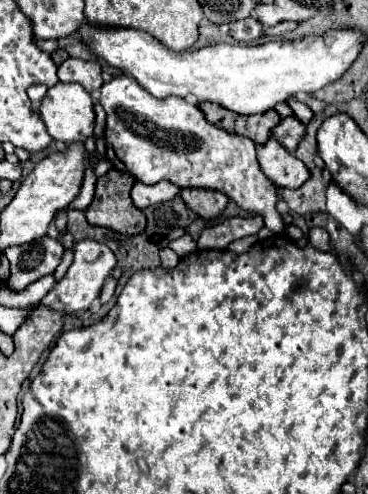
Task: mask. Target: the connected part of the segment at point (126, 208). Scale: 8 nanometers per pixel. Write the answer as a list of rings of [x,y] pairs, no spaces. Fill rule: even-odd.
[[[109,170],[95,184],[95,198],[85,210],[87,222],[91,226],[103,226],[121,234],[141,234],[145,228],[145,214],[133,206],[129,190],[135,184],[135,178]]]

